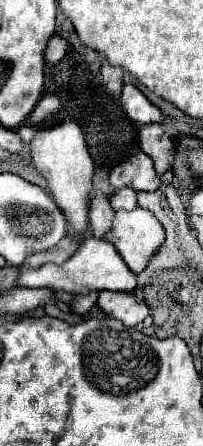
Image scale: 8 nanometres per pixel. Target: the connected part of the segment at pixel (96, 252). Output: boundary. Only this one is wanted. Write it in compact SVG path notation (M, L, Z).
M89 237L81 241L81 247L73 257L69 257L63 265L47 263L37 269L19 269L17 275L19 287L49 287L55 291L67 291L67 293L91 293L91 291L133 291L135 289L135 275L127 269L127 265L121 261L121 255L117 249L101 239Z

